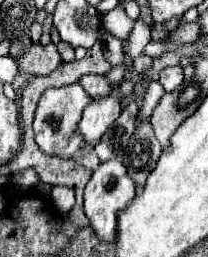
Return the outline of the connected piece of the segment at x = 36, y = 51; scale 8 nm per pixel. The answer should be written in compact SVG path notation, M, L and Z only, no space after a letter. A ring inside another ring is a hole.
M50 42L48 46L32 44L28 52L24 52L18 60L20 72L28 72L32 76L46 76L60 64L60 54L56 52L56 46Z

